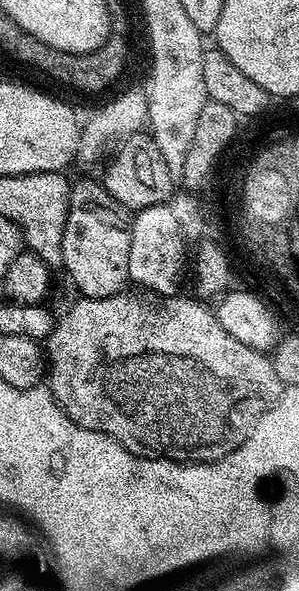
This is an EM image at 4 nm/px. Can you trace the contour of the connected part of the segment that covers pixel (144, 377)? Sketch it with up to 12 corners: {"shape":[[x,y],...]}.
{"shape":[[184,294],[77,299],[46,380],[136,456],[207,462],[280,397]]}

